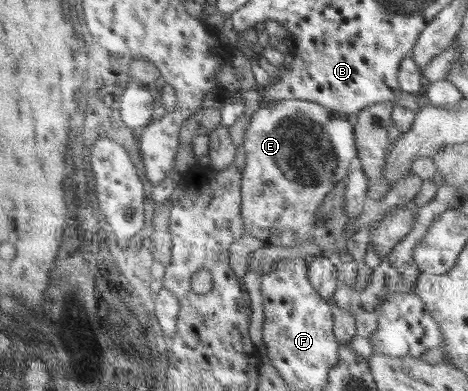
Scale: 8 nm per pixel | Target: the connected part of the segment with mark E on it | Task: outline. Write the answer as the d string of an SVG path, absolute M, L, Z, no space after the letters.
M308 100L266 101L252 115L243 137L246 164L241 170L241 218L245 231L267 244L292 247L313 233L313 220L324 197L348 176L348 165L357 156L353 119L338 116Z

